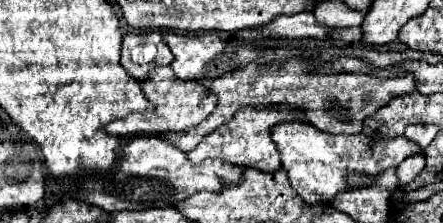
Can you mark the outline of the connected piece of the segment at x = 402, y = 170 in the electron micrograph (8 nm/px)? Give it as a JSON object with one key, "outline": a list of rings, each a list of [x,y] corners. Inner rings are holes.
{"outline":[[[415,154],[415,156],[405,158],[396,168],[399,182],[401,182],[401,184],[411,182],[423,168],[425,168],[425,156],[423,156],[423,154]]]}

